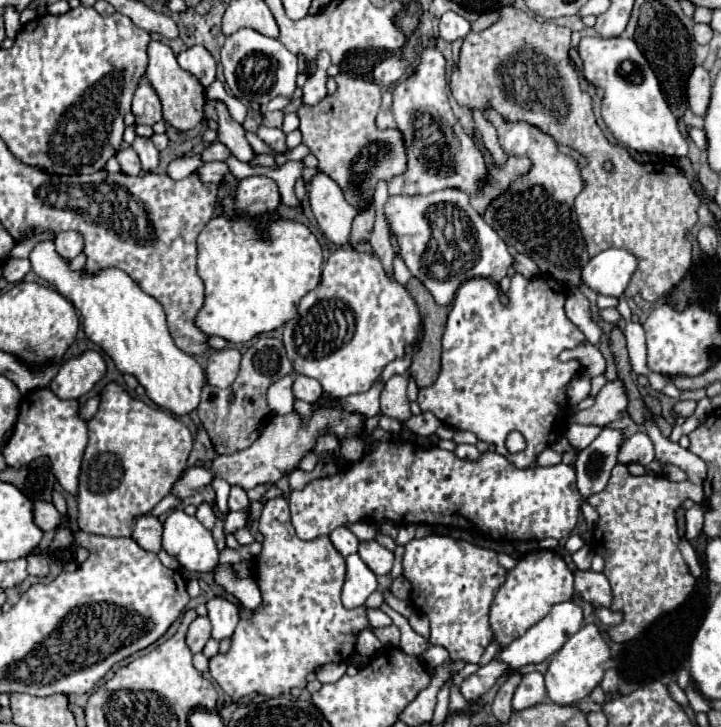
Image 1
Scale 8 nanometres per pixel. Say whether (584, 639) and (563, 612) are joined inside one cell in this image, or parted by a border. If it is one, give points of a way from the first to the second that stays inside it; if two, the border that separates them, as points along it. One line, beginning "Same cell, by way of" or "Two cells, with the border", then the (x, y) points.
Two cells, with the border (550, 659), (584, 625)

